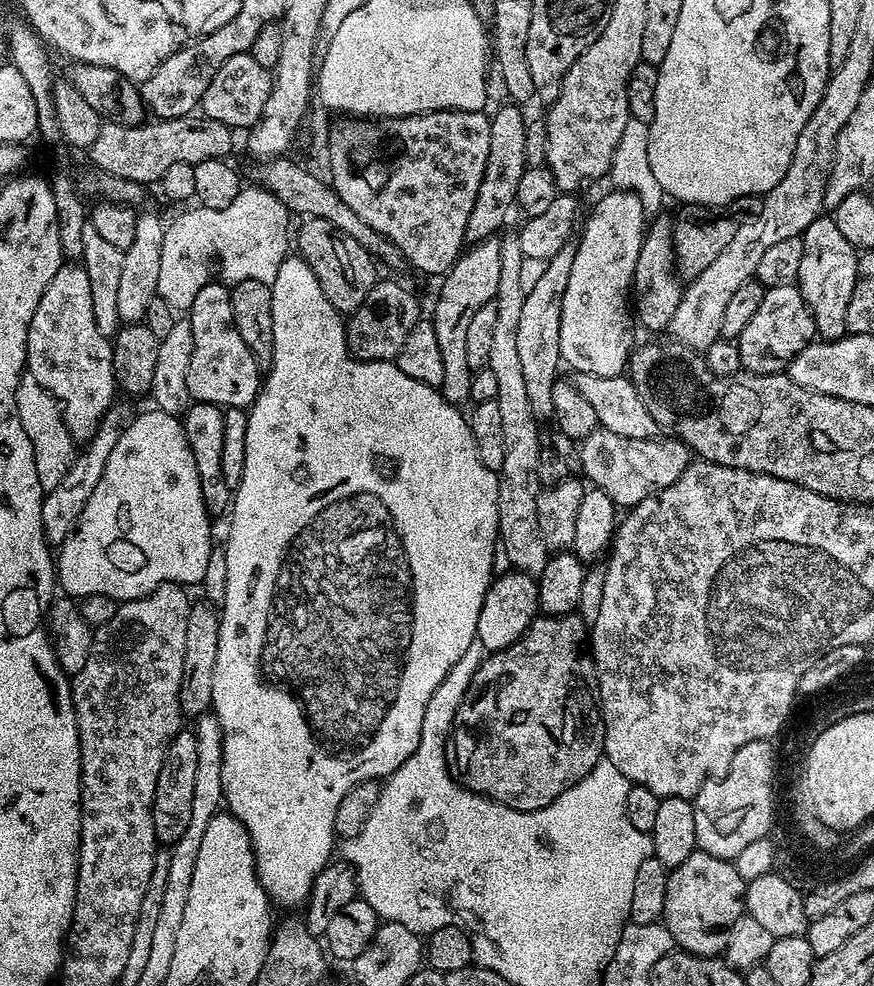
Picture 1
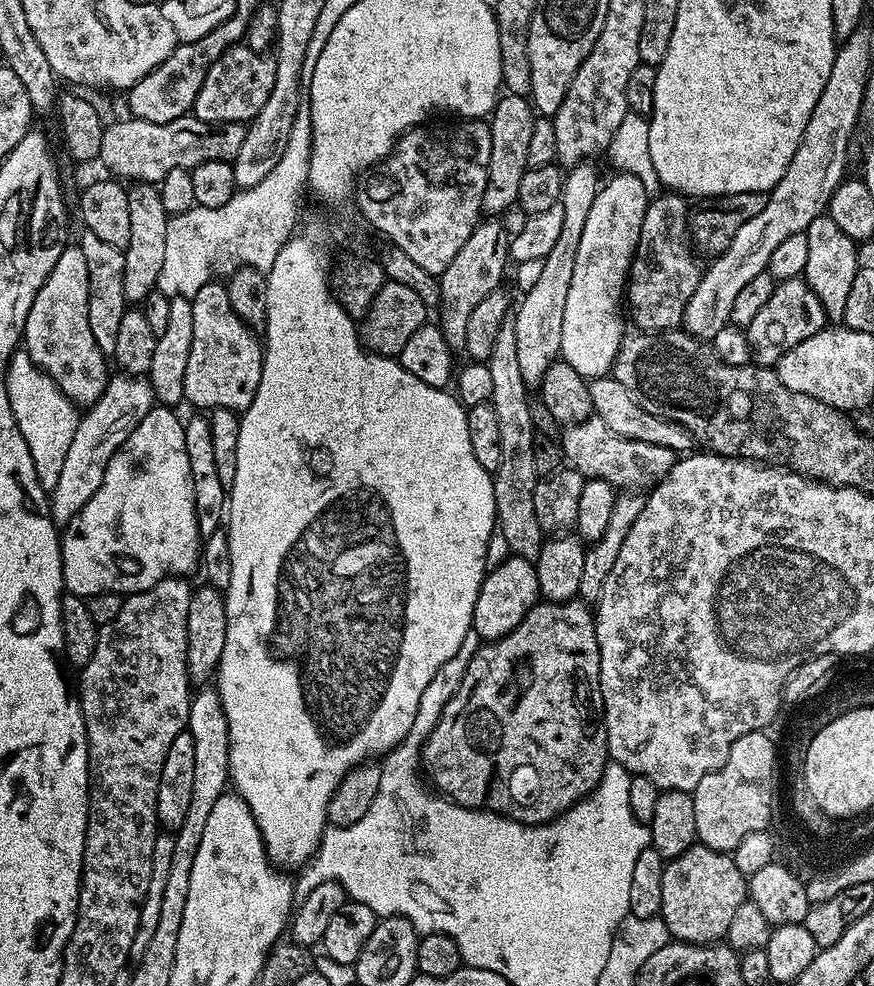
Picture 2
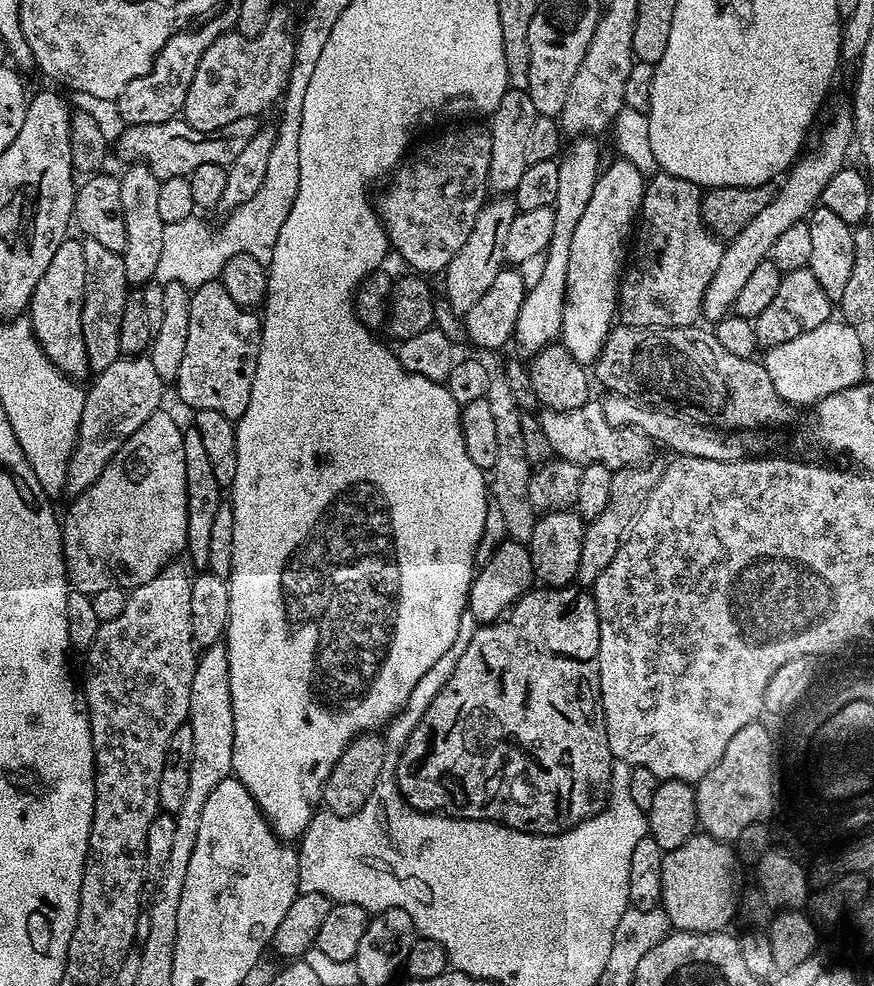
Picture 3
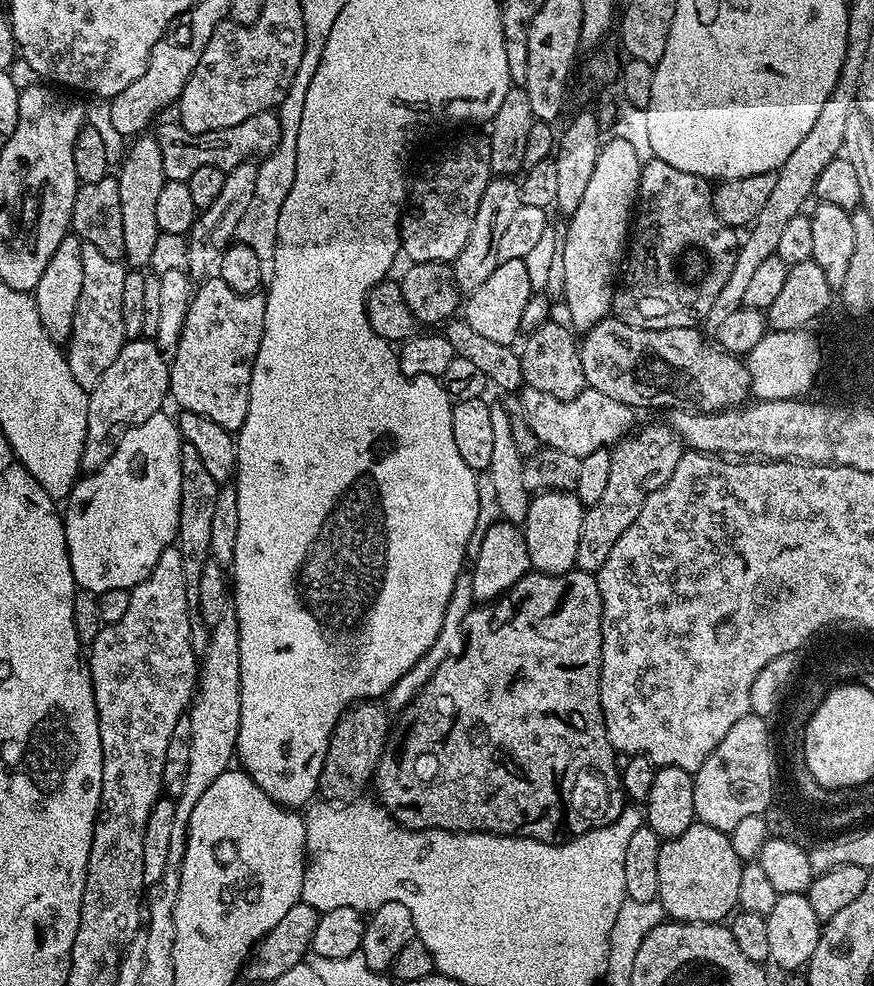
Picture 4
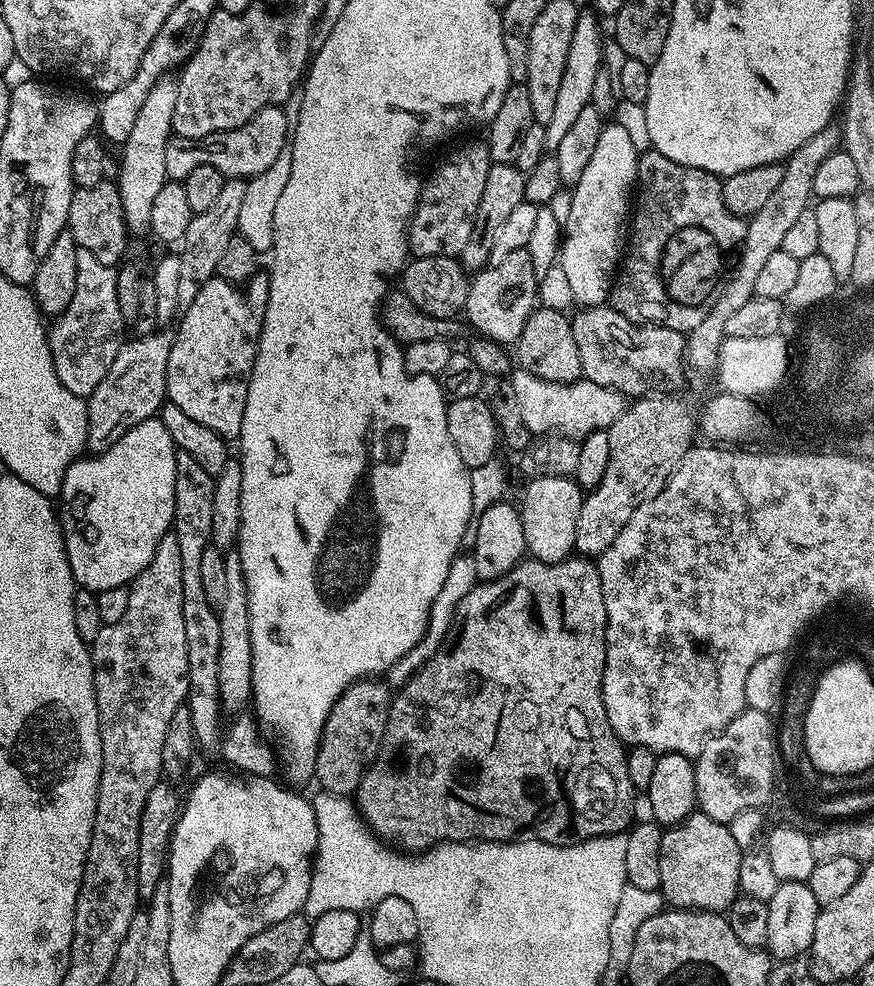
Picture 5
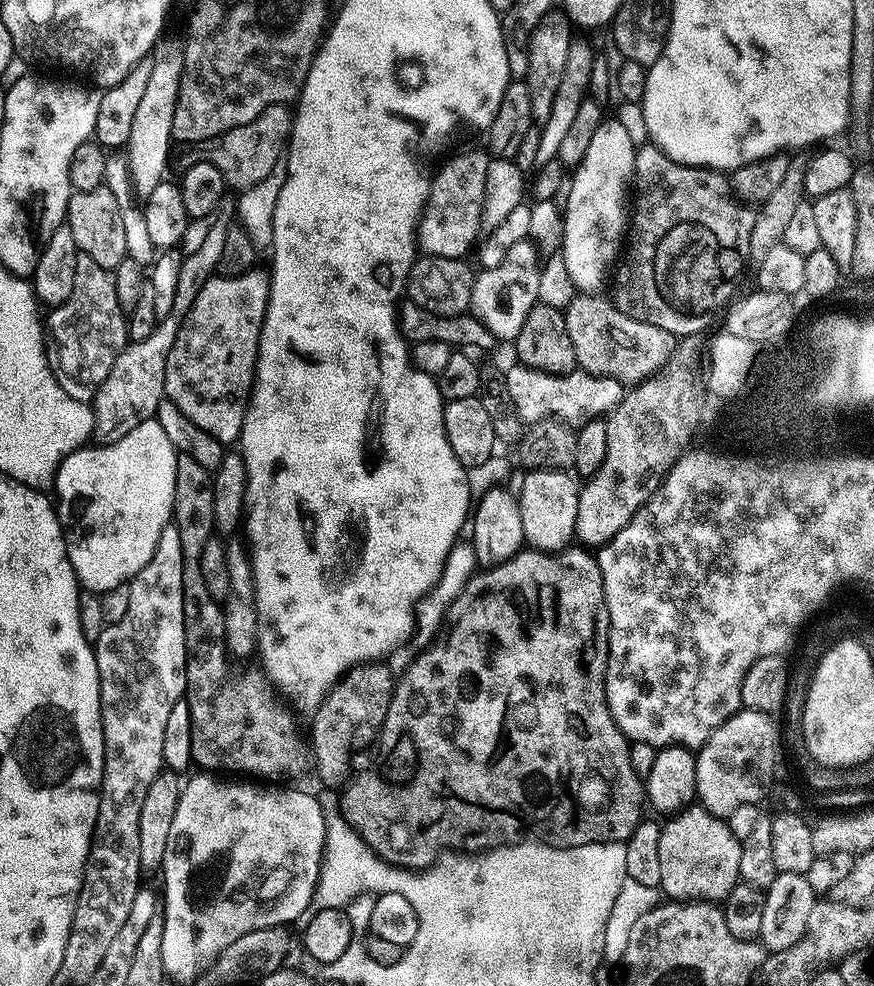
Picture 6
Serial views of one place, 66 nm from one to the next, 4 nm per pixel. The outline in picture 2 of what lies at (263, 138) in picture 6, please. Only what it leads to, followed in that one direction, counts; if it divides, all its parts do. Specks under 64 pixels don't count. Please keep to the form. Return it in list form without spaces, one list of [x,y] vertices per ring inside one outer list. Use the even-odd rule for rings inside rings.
[[[194,114],[178,118],[174,122],[155,124],[135,118],[109,123],[102,134],[102,150],[99,163],[109,168],[111,175],[128,182],[156,184],[170,170],[197,168],[202,162],[227,160],[231,162],[242,142],[245,141],[247,127],[244,124],[211,125],[198,119]]]

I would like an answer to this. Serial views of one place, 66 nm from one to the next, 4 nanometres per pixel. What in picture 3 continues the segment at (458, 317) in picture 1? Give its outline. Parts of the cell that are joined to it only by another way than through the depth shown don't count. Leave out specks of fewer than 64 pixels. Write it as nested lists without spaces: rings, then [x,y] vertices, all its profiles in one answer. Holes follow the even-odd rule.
[[[500,194],[485,199],[482,210],[478,210],[478,218],[474,218],[474,230],[470,230],[470,238],[466,238],[462,250],[458,250],[458,254],[450,258],[448,267],[442,273],[442,296],[449,300],[457,314],[468,312],[470,306],[474,306],[474,302],[478,302],[478,298],[486,294],[488,287],[494,283],[494,278],[498,278],[500,271],[506,267],[506,230],[510,230],[510,222],[514,222],[517,211],[515,199],[511,195]]]

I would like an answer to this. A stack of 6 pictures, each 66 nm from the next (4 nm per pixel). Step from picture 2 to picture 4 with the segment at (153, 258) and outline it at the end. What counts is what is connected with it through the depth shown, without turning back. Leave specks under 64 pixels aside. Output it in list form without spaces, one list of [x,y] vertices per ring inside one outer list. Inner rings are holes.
[[[141,134],[129,144],[132,145],[124,156],[124,165],[121,166],[120,176],[116,180],[118,195],[122,197],[122,235],[126,242],[124,260],[133,269],[144,270],[151,265],[154,242],[158,242],[161,233],[154,210],[166,177],[162,166],[162,152],[155,135]]]

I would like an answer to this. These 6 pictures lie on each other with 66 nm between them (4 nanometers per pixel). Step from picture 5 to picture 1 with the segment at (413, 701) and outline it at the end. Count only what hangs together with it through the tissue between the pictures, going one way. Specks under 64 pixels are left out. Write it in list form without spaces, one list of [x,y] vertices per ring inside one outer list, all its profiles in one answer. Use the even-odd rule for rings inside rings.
[[[540,614],[524,631],[522,638],[515,640],[510,647],[485,655],[474,678],[470,678],[470,686],[458,706],[450,733],[450,768],[464,787],[471,788],[473,792],[478,792],[481,796],[497,800],[507,808],[533,812],[550,806],[550,802],[554,802],[554,798],[558,798],[558,794],[562,794],[570,786],[577,784],[583,776],[590,774],[590,770],[594,770],[596,763],[604,756],[604,721],[596,687],[596,666],[592,663],[592,654],[586,643],[589,636],[589,629],[579,614],[555,618]]]

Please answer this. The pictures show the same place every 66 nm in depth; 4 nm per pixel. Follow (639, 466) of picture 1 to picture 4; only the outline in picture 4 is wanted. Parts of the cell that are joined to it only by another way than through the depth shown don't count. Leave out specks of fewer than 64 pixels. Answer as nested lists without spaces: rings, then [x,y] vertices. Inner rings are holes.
[[[585,386],[582,394],[563,400],[550,394],[542,394],[542,390],[525,387],[519,393],[519,398],[526,410],[526,418],[530,426],[534,426],[534,434],[541,445],[566,450],[566,454],[581,457],[592,454],[599,448],[608,448],[617,439],[616,431],[620,424],[616,421],[616,411],[621,411],[622,406],[617,400],[609,401],[606,394],[602,394],[602,390]]]

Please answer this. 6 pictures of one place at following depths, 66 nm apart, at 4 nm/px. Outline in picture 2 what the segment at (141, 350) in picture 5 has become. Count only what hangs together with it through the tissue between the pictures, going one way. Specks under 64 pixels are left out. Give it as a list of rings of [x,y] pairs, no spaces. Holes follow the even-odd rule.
[[[124,373],[111,375],[103,388],[98,402],[87,407],[87,412],[76,423],[74,440],[62,462],[58,481],[49,493],[49,515],[58,526],[70,524],[81,512],[82,506],[93,497],[102,479],[105,478],[106,466],[117,449],[155,405],[152,384],[145,377],[130,376]]]

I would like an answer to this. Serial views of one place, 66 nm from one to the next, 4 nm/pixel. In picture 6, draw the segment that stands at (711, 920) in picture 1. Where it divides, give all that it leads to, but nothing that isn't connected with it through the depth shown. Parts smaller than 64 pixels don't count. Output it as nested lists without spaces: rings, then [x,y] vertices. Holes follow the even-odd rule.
[[[689,806],[683,808],[680,812],[669,815],[660,825],[660,837],[658,838],[658,858],[662,862],[662,882],[660,891],[669,901],[672,902],[723,902],[728,899],[728,895],[734,890],[736,884],[741,883],[738,862],[742,859],[742,850],[740,849],[740,840],[734,838],[727,819],[715,816],[699,806]]]

